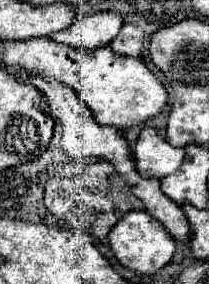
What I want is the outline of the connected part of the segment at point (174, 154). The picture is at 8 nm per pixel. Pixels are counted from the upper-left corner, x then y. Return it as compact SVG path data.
M144 128L134 146L134 160L140 176L160 180L180 168L184 148L174 148L154 128Z

